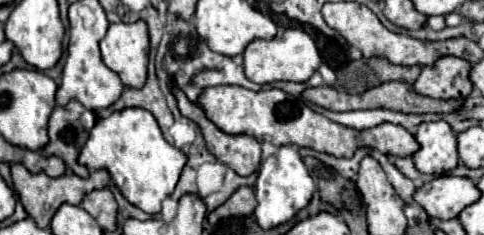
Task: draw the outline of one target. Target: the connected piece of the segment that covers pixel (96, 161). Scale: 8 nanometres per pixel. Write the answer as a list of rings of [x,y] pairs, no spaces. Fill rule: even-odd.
[[[124,108],[120,112],[112,112],[108,118],[98,120],[98,124],[90,130],[90,136],[84,144],[84,148],[80,150],[78,162],[84,164],[90,172],[94,170],[108,170],[110,176],[114,178],[116,186],[120,188],[120,192],[124,194],[124,198],[138,206],[140,210],[148,212],[148,214],[158,214],[162,208],[162,202],[174,192],[176,182],[180,178],[180,172],[186,164],[186,156],[174,148],[172,144],[168,144],[162,136],[162,130],[158,128],[158,122],[154,120],[154,116],[150,112],[146,112],[144,108]]]

